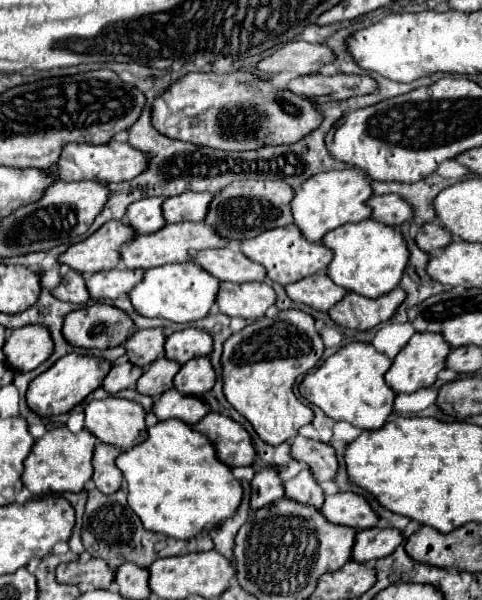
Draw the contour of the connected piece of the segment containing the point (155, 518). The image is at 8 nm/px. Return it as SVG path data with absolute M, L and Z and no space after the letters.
M163 420L147 430L147 440L117 456L115 464L127 482L127 504L141 518L149 532L161 532L177 540L189 540L207 526L213 526L225 518L231 518L241 502L243 488L231 474L231 468L221 464L215 456L215 448L207 436L195 432L181 420Z

